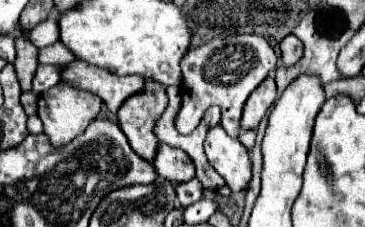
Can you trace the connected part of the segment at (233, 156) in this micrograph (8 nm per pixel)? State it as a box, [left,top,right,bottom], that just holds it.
[204,125,252,191]

